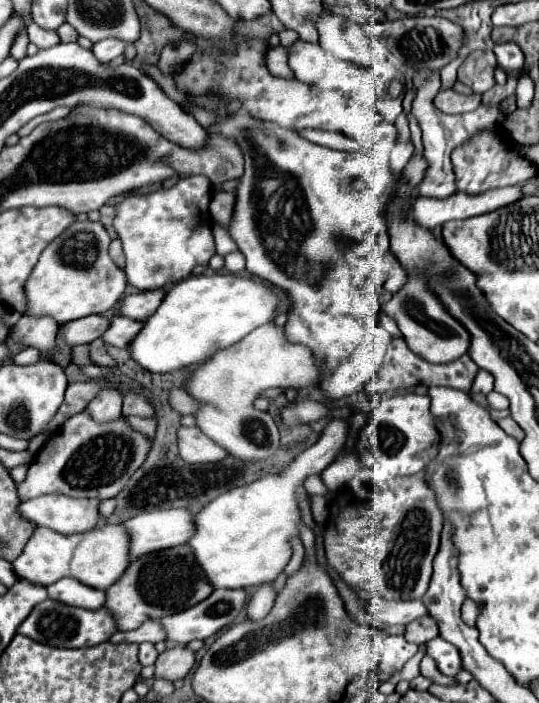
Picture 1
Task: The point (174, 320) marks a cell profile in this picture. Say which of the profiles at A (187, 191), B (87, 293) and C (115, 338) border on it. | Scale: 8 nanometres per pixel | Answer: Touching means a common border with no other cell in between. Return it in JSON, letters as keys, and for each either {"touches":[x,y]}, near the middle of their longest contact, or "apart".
{"A":{"touches":[178,282]},"B":"apart","C":{"touches":[134,334]}}

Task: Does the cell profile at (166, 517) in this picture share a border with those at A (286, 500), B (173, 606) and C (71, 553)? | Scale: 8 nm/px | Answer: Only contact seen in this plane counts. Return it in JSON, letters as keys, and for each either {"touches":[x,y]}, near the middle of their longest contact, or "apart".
{"A":{"touches":[192,528]},"B":{"touches":[158,550]},"C":{"touches":[128,542]}}

